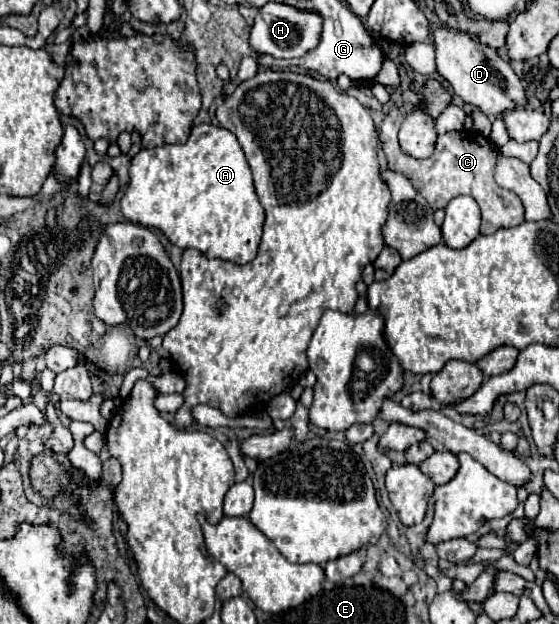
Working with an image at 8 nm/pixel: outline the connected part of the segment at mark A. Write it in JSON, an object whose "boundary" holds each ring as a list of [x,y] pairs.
{"boundary":[[[199,124],[193,126],[185,144],[159,146],[151,150],[139,150],[129,168],[131,182],[121,198],[123,216],[135,224],[161,230],[167,240],[179,248],[201,250],[209,258],[221,258],[235,264],[247,264],[257,256],[261,242],[265,212],[255,194],[251,168],[245,154],[233,134],[221,126]]]}

